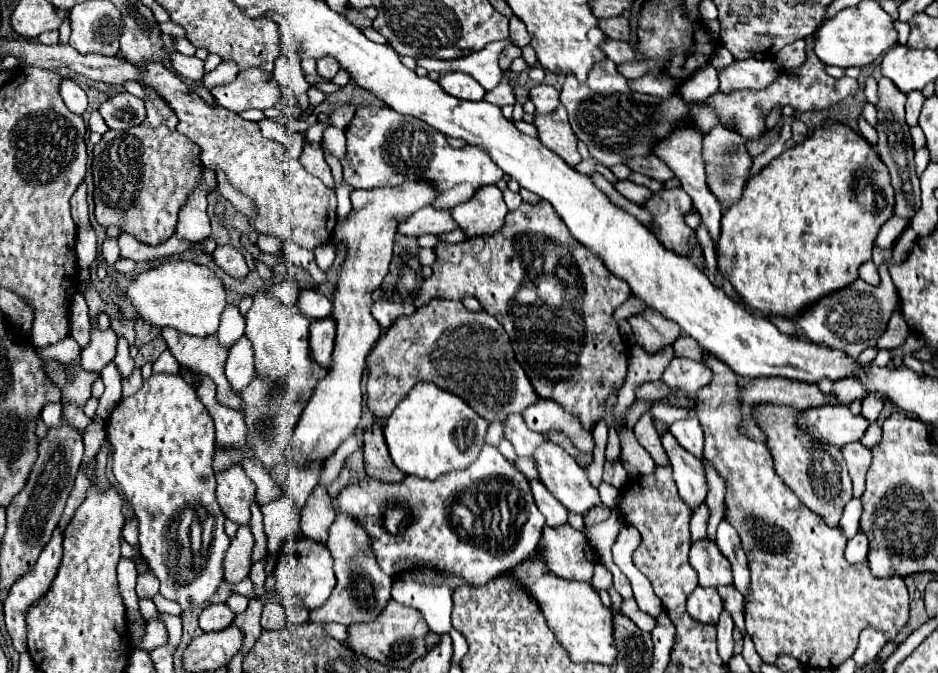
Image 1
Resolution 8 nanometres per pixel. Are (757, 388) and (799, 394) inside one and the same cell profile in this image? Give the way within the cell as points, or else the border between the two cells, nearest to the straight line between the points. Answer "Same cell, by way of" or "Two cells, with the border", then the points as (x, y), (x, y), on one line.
Same cell, by way of (778, 393)

